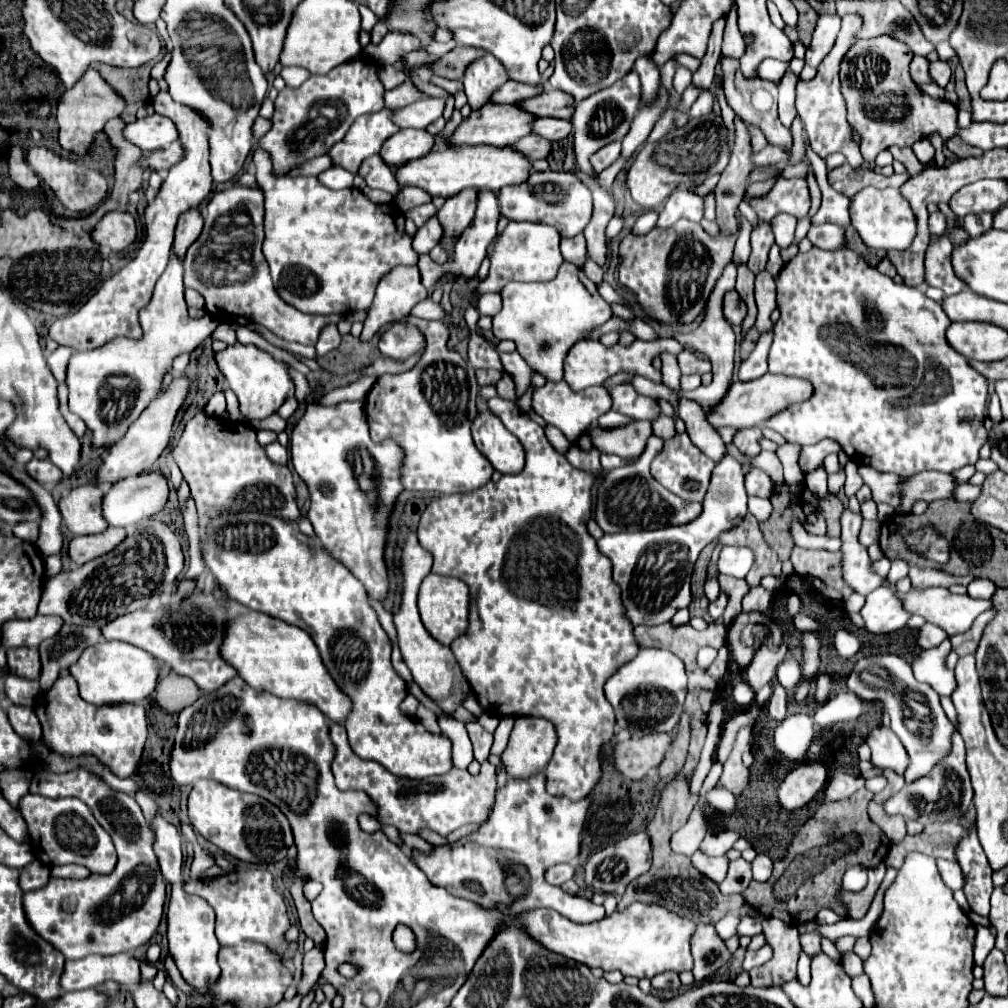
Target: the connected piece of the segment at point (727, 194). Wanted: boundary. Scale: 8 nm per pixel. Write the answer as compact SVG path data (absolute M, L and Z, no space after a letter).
M738 115L734 117L734 125L736 125L736 139L732 147L730 165L722 173L716 185L716 215L718 215L718 225L724 237L738 233L734 213L746 195L750 173L752 169L756 169L756 165L752 163L754 151L748 137L750 135L748 127Z

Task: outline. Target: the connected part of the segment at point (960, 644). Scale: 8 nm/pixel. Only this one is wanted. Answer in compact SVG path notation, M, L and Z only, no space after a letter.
M988 610L976 618L976 621L966 635L956 635L952 637L952 649L962 657L962 655L974 655L978 649L978 641L982 637L985 626L996 616L995 610Z

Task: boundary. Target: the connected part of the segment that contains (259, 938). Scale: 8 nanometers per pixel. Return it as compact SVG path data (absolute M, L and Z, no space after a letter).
M248 871L248 875L228 875L228 887L210 887L200 891L200 897L204 897L212 909L216 911L216 937L222 947L238 945L242 941L254 941L266 945L270 951L274 951L282 963L292 961L292 953L298 949L298 943L286 941L286 931L290 929L288 913L284 897L276 891L274 877L270 871Z

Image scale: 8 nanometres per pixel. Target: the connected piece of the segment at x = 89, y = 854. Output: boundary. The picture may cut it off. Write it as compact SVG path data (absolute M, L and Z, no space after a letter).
M24 795L20 799L20 813L28 825L32 837L30 845L36 851L36 857L42 859L48 867L76 863L88 867L92 873L110 873L116 867L116 849L112 837L102 829L94 819L90 807L74 797L50 799L44 795Z

